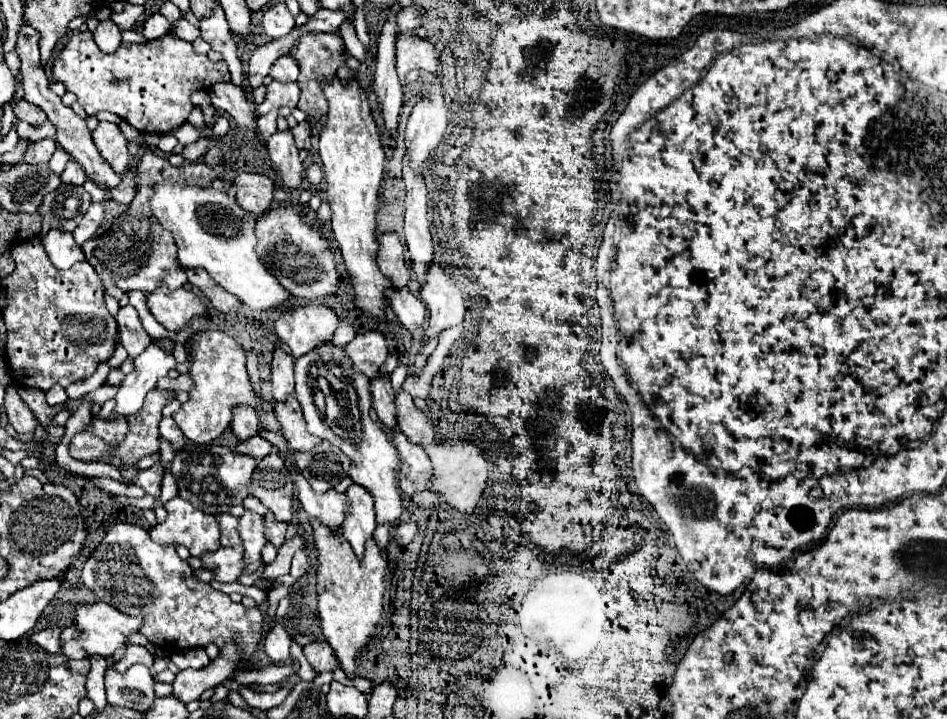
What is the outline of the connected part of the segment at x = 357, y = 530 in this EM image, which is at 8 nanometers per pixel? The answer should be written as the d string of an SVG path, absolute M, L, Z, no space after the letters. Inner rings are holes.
M352 484L344 494L350 498L350 510L346 510L346 522L342 522L342 534L352 544L354 552L362 558L364 542L368 536L372 536L377 526L374 498L370 498L370 492L358 484Z

